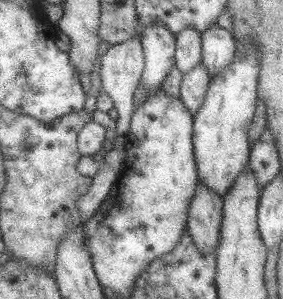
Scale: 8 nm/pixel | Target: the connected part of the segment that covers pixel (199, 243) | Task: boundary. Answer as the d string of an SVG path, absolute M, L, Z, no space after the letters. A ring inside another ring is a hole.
M198 180L196 193L188 210L187 228L199 252L217 252L223 209L224 197Z

